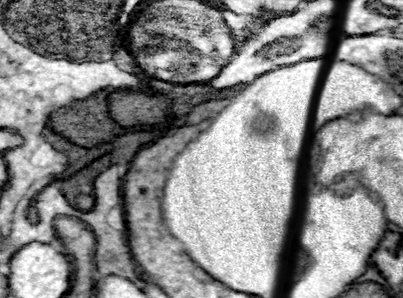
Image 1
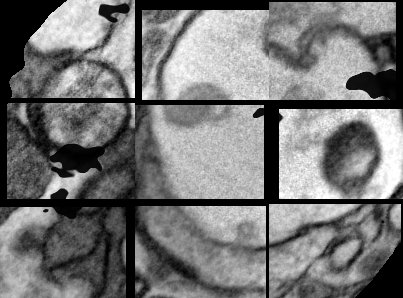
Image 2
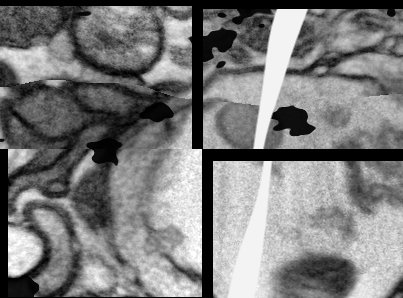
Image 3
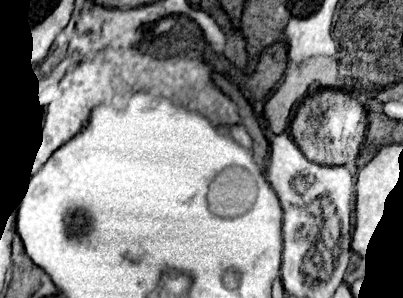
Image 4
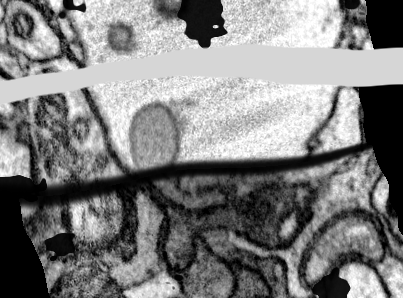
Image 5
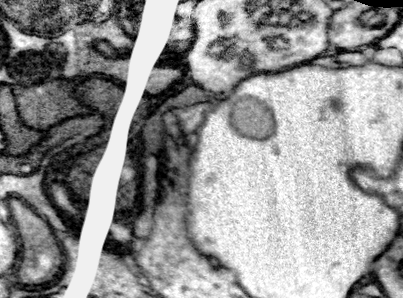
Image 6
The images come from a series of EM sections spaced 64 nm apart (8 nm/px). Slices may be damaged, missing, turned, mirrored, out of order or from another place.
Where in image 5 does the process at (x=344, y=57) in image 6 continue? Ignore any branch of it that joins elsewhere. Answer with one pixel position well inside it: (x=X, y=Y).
(x=67, y=30)

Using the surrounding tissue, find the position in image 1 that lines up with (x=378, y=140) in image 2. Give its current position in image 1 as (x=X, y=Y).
(x=309, y=277)

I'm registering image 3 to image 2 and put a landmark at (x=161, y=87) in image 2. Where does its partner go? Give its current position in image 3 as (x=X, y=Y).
(x=207, y=81)

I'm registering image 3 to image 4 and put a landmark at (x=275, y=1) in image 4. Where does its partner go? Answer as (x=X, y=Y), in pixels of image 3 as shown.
(x=31, y=107)

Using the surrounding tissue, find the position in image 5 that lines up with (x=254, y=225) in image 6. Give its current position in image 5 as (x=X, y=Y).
(x=258, y=119)

